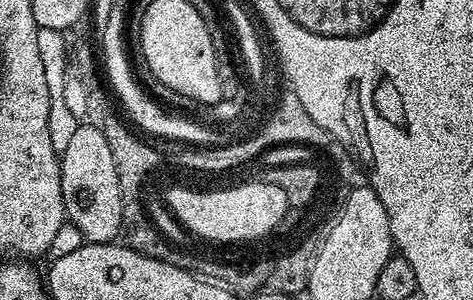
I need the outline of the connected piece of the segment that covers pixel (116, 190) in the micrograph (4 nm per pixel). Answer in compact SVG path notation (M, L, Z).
M86 121L77 125L74 134L71 135L71 142L67 143L61 154L61 190L66 218L70 224L76 226L82 238L90 244L110 244L122 232L120 187L115 181L115 169L111 159L111 150L105 136L99 135L96 128Z

